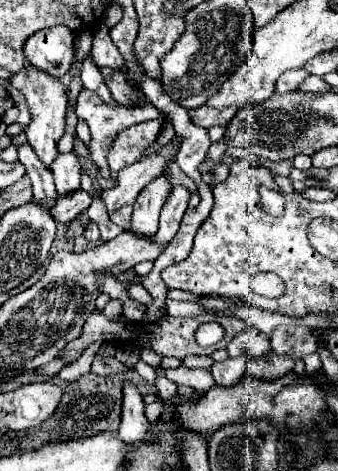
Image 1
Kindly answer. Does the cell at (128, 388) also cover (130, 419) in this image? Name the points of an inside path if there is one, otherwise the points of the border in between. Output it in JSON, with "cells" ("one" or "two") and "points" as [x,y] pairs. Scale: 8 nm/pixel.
{"cells":"one","points":[[128,417]]}

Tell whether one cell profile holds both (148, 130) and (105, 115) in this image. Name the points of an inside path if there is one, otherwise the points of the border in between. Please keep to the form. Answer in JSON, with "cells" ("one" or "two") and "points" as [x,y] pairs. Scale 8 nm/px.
{"cells":"two","points":[[108,164],[108,152],[115,139],[123,131],[137,123],[160,118]]}

